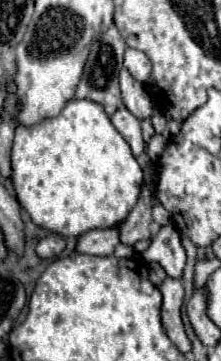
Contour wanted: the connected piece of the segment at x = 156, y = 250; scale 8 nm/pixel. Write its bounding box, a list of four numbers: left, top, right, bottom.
[142,224,186,278]

